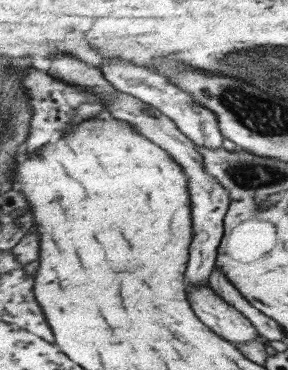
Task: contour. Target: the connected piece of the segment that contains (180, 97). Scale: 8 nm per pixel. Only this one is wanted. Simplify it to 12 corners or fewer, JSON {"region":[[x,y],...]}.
{"region":[[120,58],[101,69],[118,90],[175,120],[198,146],[222,149],[218,116],[164,75]]}

